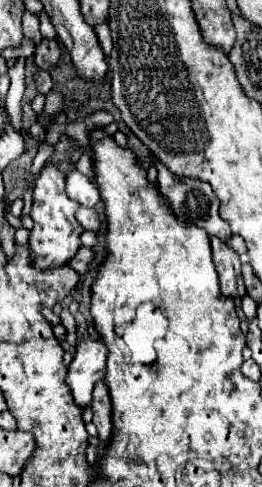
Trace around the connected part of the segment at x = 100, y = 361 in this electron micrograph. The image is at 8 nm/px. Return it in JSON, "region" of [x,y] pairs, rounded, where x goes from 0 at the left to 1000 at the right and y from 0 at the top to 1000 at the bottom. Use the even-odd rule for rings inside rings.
{"region":[[[382,694],[313,698],[290,710],[275,747],[260,752],[252,789],[275,797],[282,825],[321,838],[351,821],[351,797],[405,772],[405,710]]]}

